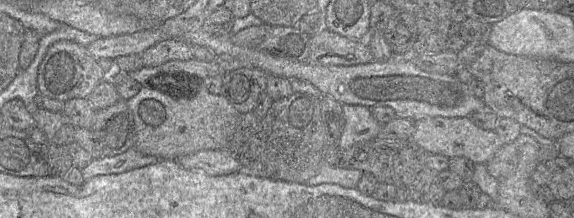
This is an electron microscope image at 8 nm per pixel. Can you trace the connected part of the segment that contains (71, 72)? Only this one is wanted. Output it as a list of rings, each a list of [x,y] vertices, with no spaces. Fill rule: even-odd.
[[[60,40],[48,48],[39,65],[37,88],[39,94],[65,102],[72,98],[87,98],[107,77],[86,47],[69,40]]]

